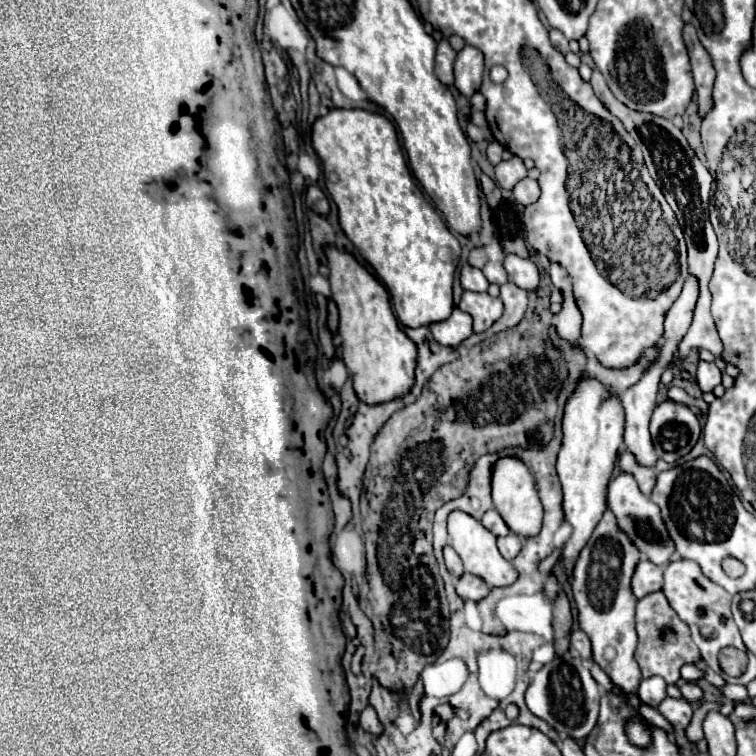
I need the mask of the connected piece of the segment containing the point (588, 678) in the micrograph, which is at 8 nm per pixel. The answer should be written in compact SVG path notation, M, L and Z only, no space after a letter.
M554 658L540 672L536 672L534 682L526 692L528 708L542 720L546 720L556 732L564 732L574 740L586 738L598 720L600 688L592 678L590 670L580 658Z

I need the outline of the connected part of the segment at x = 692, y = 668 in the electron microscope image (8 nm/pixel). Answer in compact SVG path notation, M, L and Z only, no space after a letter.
M686 664L681 668L680 676L685 681L696 681L704 677L704 672L693 664Z

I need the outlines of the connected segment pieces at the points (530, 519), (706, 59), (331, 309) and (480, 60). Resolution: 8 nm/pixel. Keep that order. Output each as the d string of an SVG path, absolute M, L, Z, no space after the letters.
M500 458L496 462L492 476L492 500L494 500L494 508L498 510L498 514L514 534L524 538L538 536L542 528L542 504L534 486L534 476L530 474L524 462L520 462L518 458Z
M684 24L684 44L690 56L690 64L692 64L692 76L696 82L696 94L700 102L700 114L704 116L708 108L712 108L712 86L714 86L716 70L712 66L710 54L700 44L696 36L696 28L692 24Z
M330 299L328 302L327 326L332 334L336 334L339 326L339 312L335 302Z
M466 46L456 56L454 64L454 76L456 76L456 88L462 96L472 98L472 94L482 84L482 72L484 72L484 56L478 48Z

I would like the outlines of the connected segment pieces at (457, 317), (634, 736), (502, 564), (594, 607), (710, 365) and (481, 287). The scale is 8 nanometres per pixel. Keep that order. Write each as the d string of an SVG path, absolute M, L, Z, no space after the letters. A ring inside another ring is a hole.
M458 308L452 310L452 316L442 322L434 322L428 326L432 330L432 336L442 346L458 346L472 334L472 316L466 312L460 312Z
M632 718L630 722L628 722L628 728L626 728L626 732L628 732L628 738L630 738L630 742L632 744L636 744L636 746L648 746L650 744L650 730L638 720L638 718Z
M452 512L448 516L448 534L450 534L450 546L456 550L456 554L464 562L464 572L482 578L488 588L500 588L500 586L510 586L518 580L518 572L512 566L512 562L504 560L496 548L496 536L488 532L478 520L472 520L472 516L464 512Z
M604 512L604 518L594 528L588 544L582 548L572 570L572 592L578 608L580 628L592 642L592 656L598 666L608 674L612 684L622 694L638 694L638 680L642 680L640 668L634 660L636 630L634 630L634 606L636 598L630 590L630 578L638 564L640 552L632 548L632 542L616 528L612 512ZM606 650L614 650L612 658L606 658Z
M698 362L698 372L696 372L696 382L702 392L712 392L714 386L720 384L722 372L714 362Z
M470 264L462 266L460 282L462 282L462 288L470 290L470 292L486 292L488 290L488 280L484 278L484 274L478 268L472 268Z

